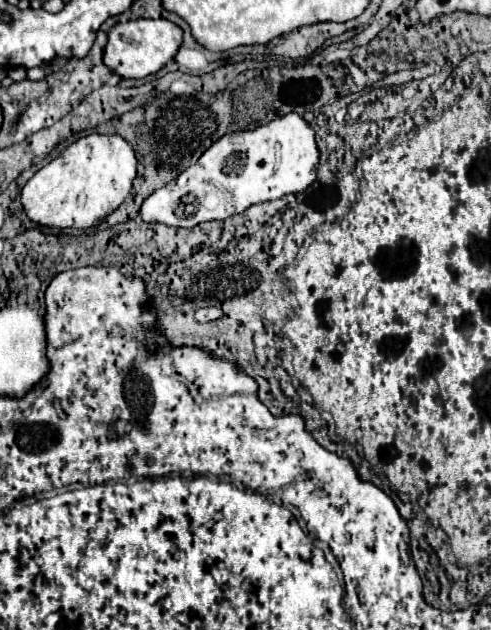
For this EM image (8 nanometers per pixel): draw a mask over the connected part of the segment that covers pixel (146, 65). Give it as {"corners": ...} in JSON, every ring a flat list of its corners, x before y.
{"corners":[[139,18,115,24,107,34,107,46,103,50,103,64,119,74,121,78,145,78,157,74,179,50,183,42,183,32,173,22,159,18]]}

